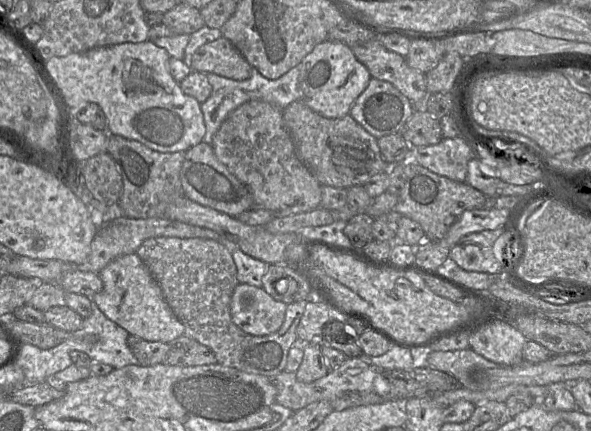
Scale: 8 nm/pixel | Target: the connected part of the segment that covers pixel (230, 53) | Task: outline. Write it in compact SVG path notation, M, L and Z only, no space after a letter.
M225 37L199 47L190 61L193 71L244 81L251 76L251 66L235 46Z

